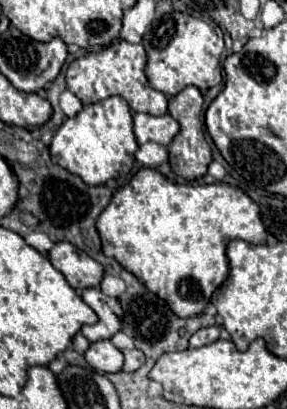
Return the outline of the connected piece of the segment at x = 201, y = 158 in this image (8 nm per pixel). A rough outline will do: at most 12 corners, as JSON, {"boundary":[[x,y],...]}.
{"boundary":[[185,87],[169,99],[179,121],[171,171],[187,181],[207,173],[211,149],[201,131],[203,97]]}

